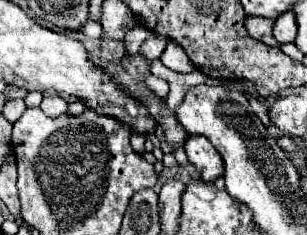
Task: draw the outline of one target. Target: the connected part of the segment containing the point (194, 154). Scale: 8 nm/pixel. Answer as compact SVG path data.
M189 136L185 142L189 162L197 168L203 182L213 182L223 174L223 160L207 138Z

